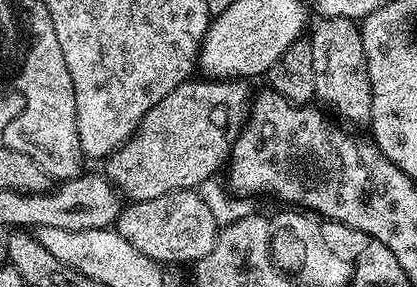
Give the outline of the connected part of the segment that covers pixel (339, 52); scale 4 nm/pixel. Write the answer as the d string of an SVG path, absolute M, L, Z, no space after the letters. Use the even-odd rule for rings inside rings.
M334 16L320 18L317 23L317 26L315 23L310 30L310 41L314 52L316 98L337 119L345 118L348 122L371 123L372 85L366 60L366 48L362 48L362 32L357 19Z

